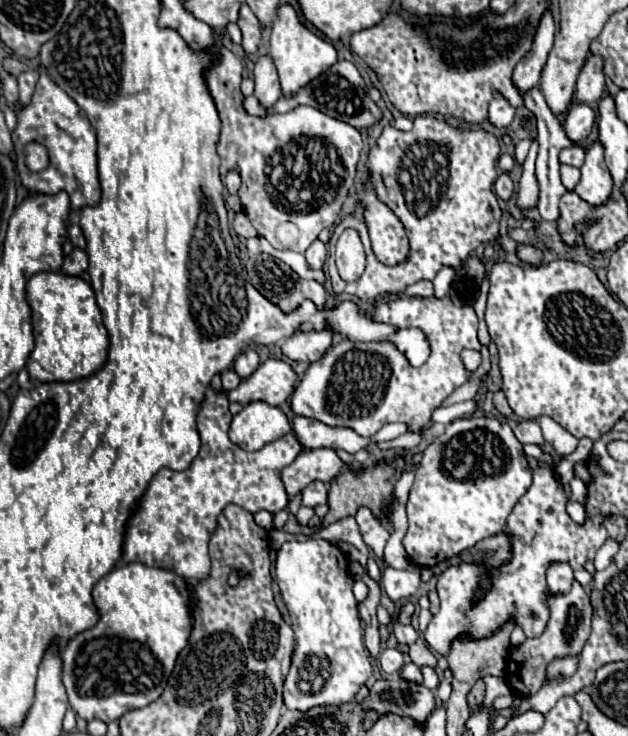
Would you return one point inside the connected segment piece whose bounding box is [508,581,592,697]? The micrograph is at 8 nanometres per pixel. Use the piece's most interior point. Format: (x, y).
(569, 626)

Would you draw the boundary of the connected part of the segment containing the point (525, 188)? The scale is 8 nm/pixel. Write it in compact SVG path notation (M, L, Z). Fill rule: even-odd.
M532 139L530 151L524 159L524 173L520 179L520 189L518 189L518 207L520 209L530 209L536 207L538 203L538 181L534 177L534 161L536 161L536 153L538 153L538 143Z

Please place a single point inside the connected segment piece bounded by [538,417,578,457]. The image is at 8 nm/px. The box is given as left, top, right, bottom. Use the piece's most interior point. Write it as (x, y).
(563, 442)

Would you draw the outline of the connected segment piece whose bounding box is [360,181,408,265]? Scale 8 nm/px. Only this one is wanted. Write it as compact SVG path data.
M368 181L360 199L366 201L366 223L376 257L384 265L402 263L408 253L408 241L402 223L398 221L398 217L394 217L394 213L390 213L390 209L386 209L386 205L378 201L378 197L374 197Z

